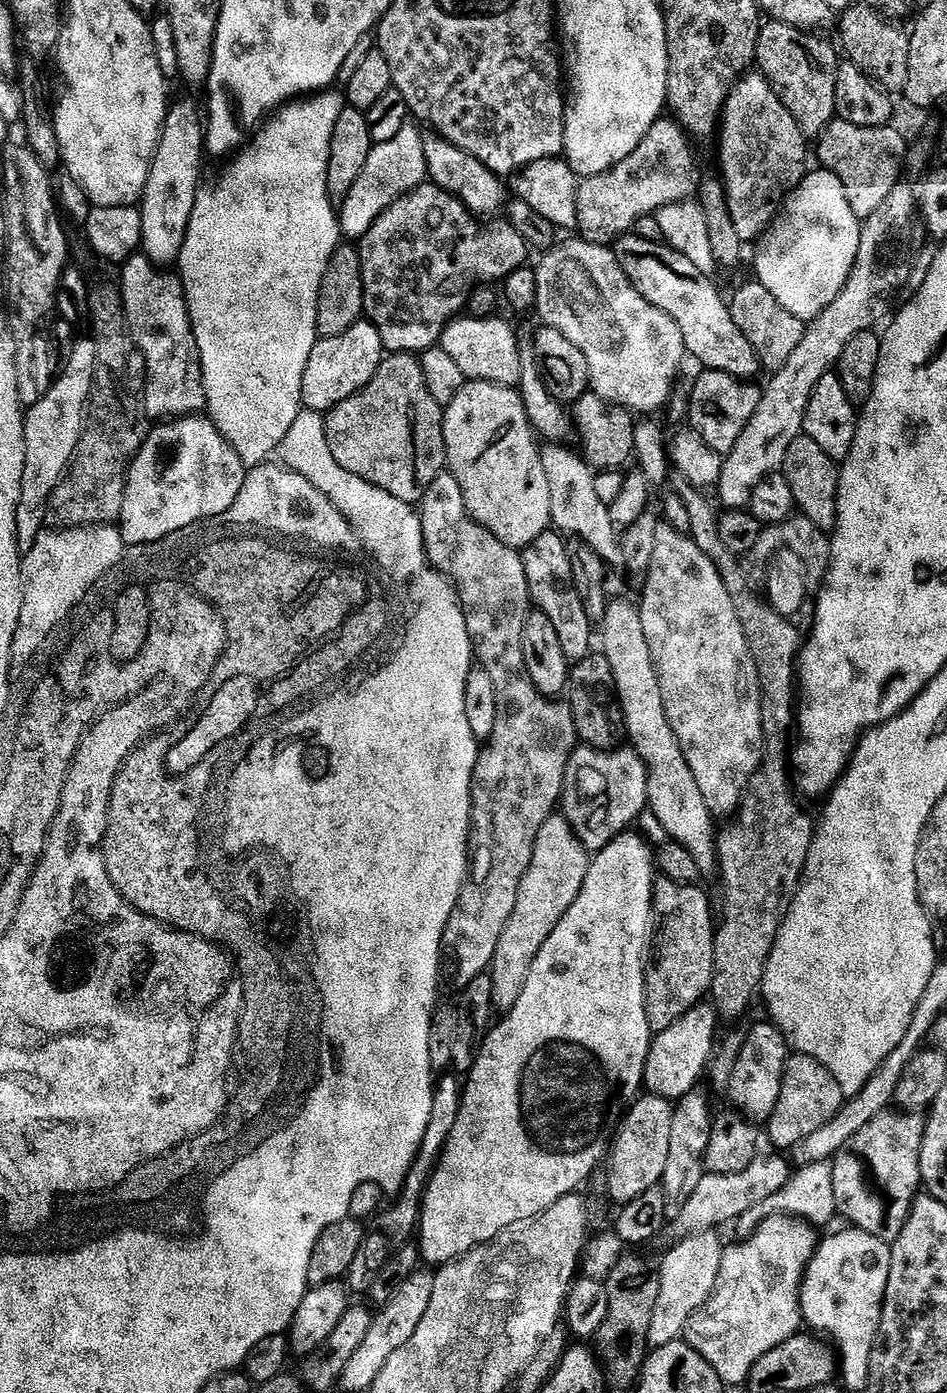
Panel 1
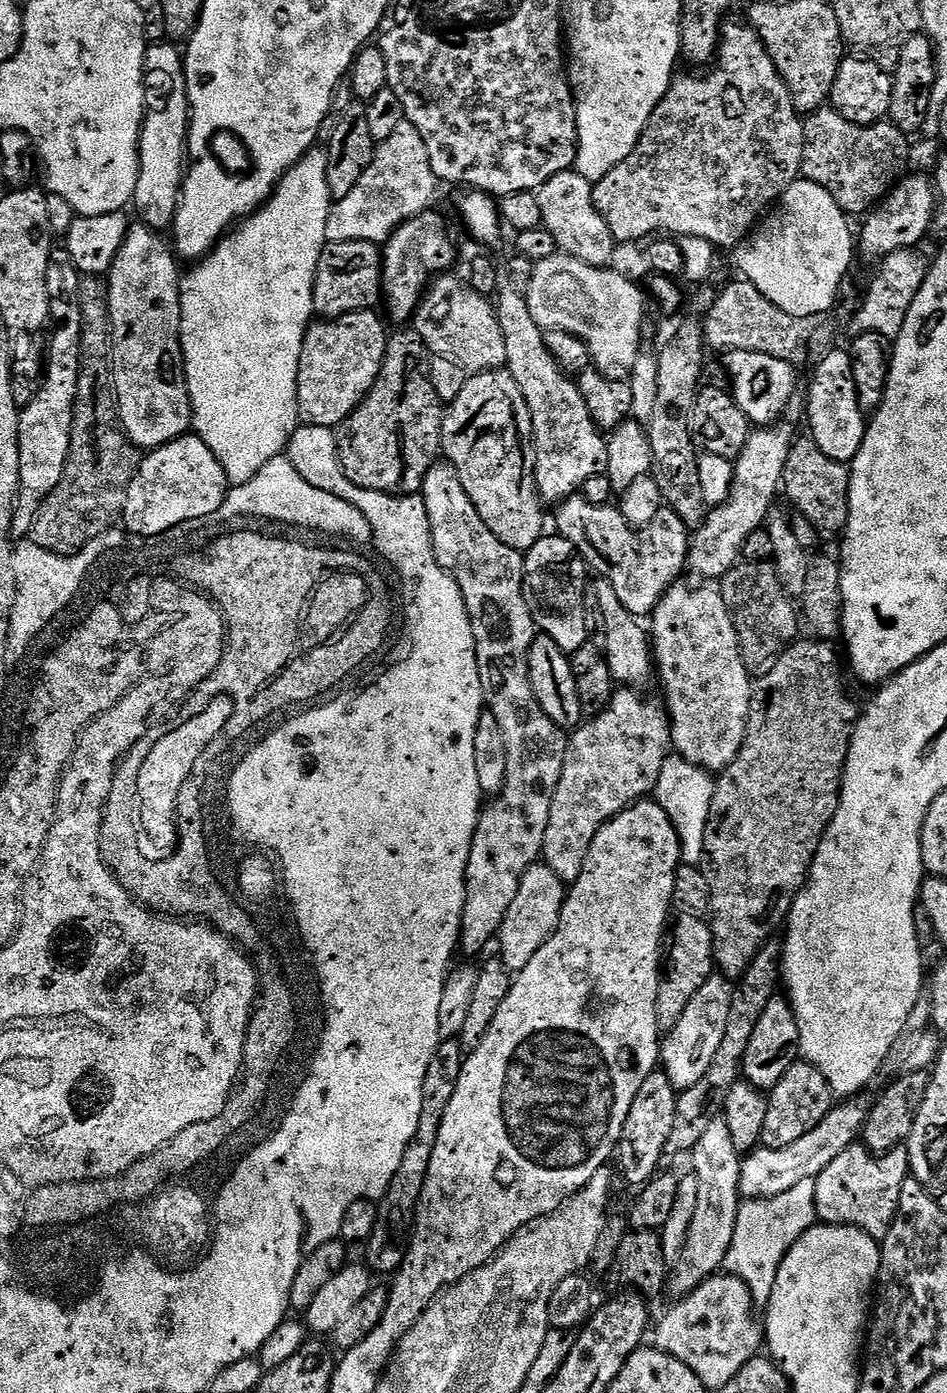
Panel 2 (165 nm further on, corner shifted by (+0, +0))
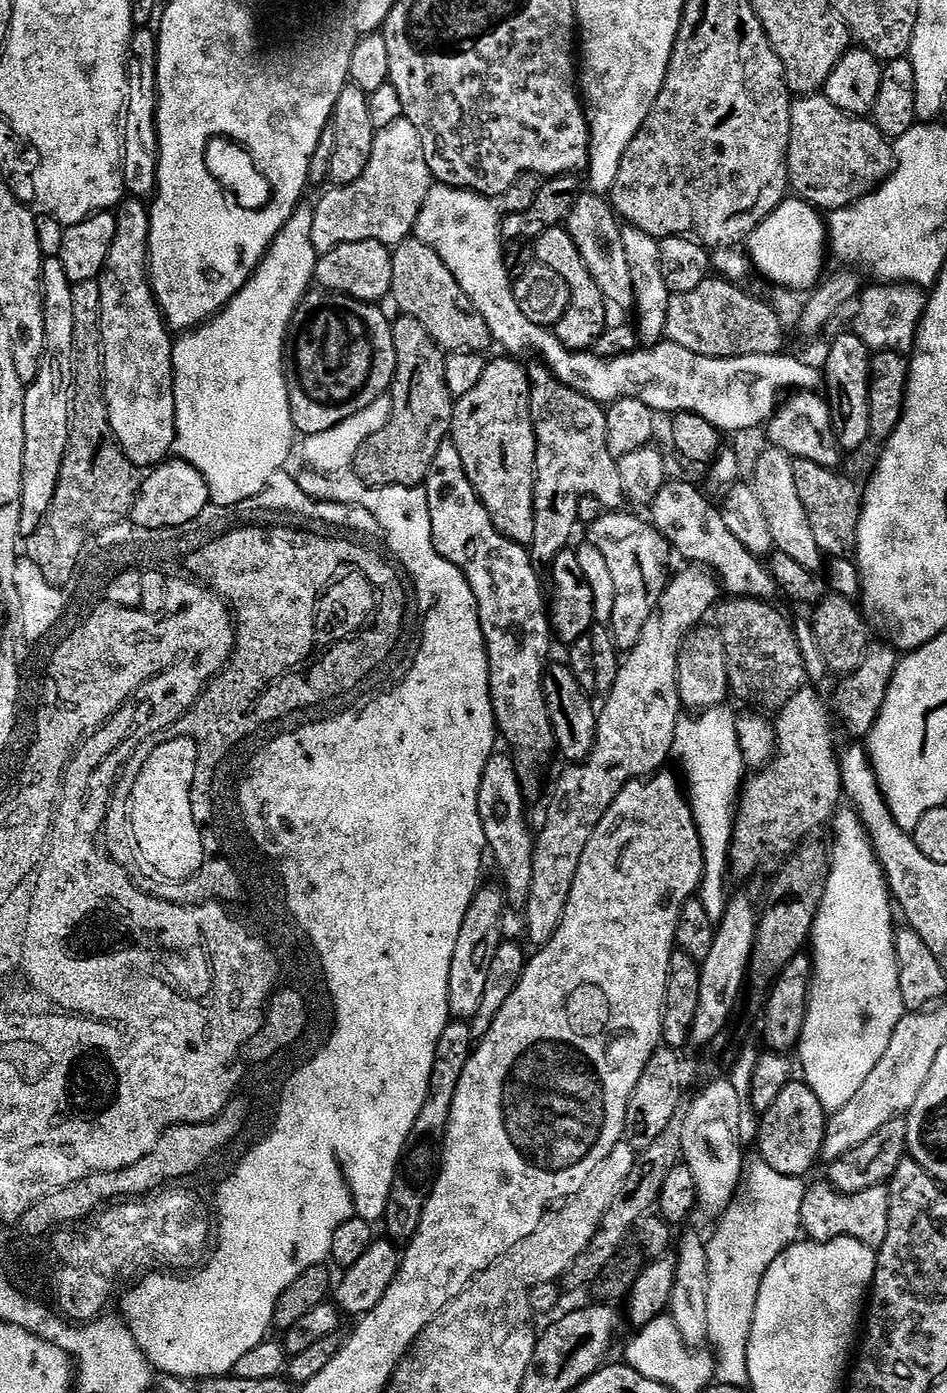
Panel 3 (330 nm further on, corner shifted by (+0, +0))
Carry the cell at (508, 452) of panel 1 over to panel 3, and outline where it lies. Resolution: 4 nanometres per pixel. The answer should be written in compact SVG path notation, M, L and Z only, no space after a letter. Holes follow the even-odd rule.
M504 358L508 360L491 360L489 359L487 363L484 365L484 369L482 370L482 378L478 381L478 386L474 386L474 390L470 390L470 394L466 394L463 396L461 400L455 401L453 410L452 410L452 430L450 433L450 443L454 446L458 446L458 455L462 458L462 466L466 466L466 478L470 478L470 482L474 486L474 490L477 494L480 495L480 500L486 506L486 510L490 514L490 518L494 522L494 526L505 536L506 538L510 538L516 544L522 544L525 546L531 545L532 539L534 538L534 482L536 481L536 435L534 434L534 426L532 425L532 415L530 414L530 390L532 387L530 386L530 382L528 381L528 369L522 363L519 364L519 359L516 358Z

